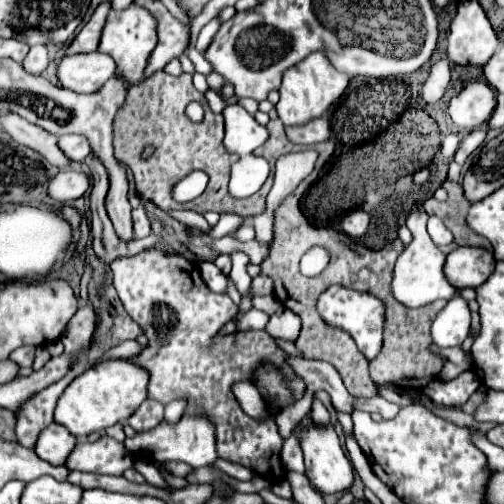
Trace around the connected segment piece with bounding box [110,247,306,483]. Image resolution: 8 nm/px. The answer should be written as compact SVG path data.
M152 247L134 257L116 259L116 265L110 265L110 269L114 287L126 313L144 329L144 335L148 337L148 347L134 357L136 363L150 371L148 397L166 405L172 399L186 395L188 411L200 403L200 407L204 407L204 411L208 411L216 423L216 447L222 459L246 465L258 475L266 477L270 483L282 481L282 437L274 419L250 419L240 409L230 387L236 381L252 379L256 365L268 359L292 379L290 387L296 391L296 399L300 399L306 385L286 365L286 353L276 347L274 339L266 335L266 331L240 331L218 337L220 327L238 313L238 307L230 297L212 293L202 281L198 265L182 255L162 253Z

